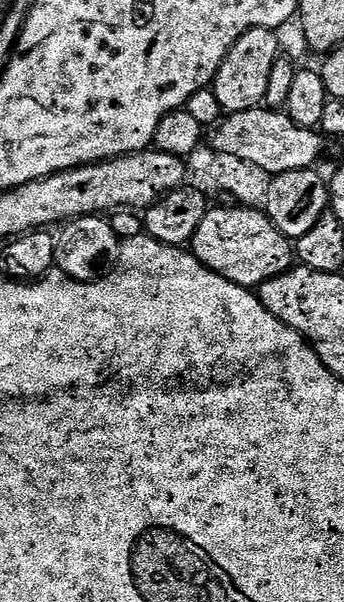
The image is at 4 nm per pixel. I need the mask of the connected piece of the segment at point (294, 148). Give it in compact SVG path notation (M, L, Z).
M258 108L239 110L222 117L208 135L208 145L237 156L250 164L258 165L270 175L296 170L312 170L318 164L321 153L325 150L326 139L317 130L308 130L289 119L288 113L277 108Z

